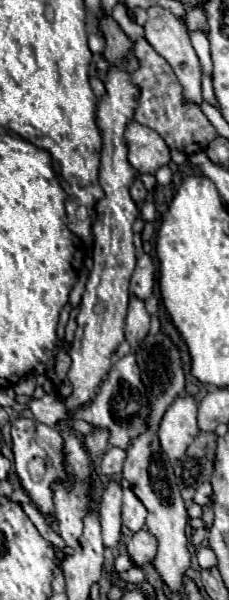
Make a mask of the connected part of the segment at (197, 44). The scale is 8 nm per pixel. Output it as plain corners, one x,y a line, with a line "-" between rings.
200,32
190,34
190,38
192,38
192,46
194,46
194,50
196,50
198,58
200,58
202,72
212,78
212,58
210,58
210,44
208,44
208,38
206,38
206,36
202,38

